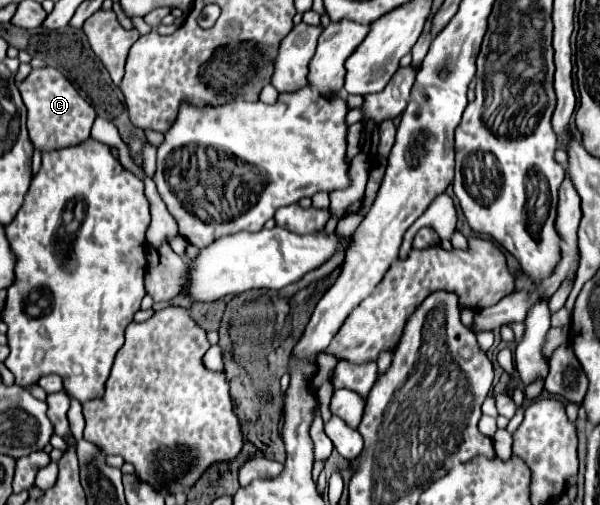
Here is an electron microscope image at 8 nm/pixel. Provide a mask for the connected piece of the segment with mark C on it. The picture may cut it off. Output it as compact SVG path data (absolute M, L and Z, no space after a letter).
M54 67L32 69L32 73L20 83L20 93L28 109L28 133L34 147L40 153L78 145L90 137L90 127L96 119L94 107L80 97L74 85Z

